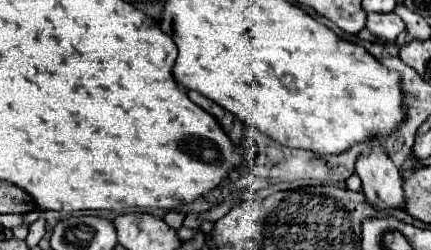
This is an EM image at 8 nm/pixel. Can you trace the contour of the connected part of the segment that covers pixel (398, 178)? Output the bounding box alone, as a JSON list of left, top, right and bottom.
[356,146,404,208]

